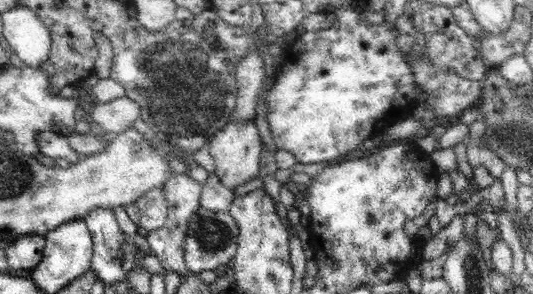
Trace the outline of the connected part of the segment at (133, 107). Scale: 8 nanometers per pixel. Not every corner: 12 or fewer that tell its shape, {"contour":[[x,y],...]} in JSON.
{"contour":[[126,96],[87,107],[90,123],[106,134],[129,130],[139,104]]}

